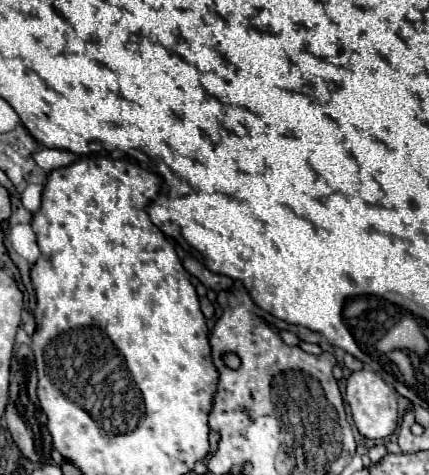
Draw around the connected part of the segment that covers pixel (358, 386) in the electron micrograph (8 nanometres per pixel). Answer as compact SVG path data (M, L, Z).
M367 369L353 371L347 379L345 397L349 401L353 421L355 421L357 429L361 431L361 435L365 435L369 439L385 439L395 431L397 419L399 419L399 415L397 415L397 393L395 393L395 389L391 389L383 381L381 375L377 375L375 371L367 371Z

